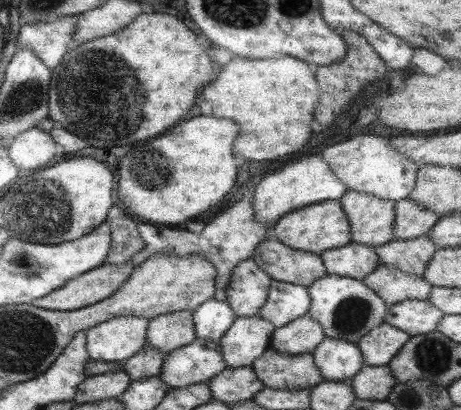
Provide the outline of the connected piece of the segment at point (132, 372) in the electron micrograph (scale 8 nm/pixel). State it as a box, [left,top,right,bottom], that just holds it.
[120,343,162,381]

